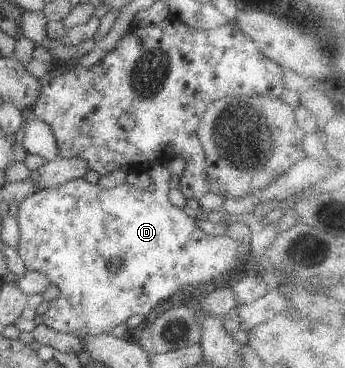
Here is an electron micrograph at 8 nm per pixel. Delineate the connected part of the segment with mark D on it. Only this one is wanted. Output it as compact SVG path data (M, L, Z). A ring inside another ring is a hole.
M75 178L61 185L50 187L48 189L39 189L33 195L30 195L26 201L22 201L19 205L20 210L17 216L17 223L20 229L20 243L18 243L18 255L24 260L24 264L29 272L40 271L48 277L48 281L52 285L56 285L59 289L59 295L56 299L49 303L46 313L42 315L44 324L55 331L74 334L82 339L88 335L100 335L100 333L111 333L114 327L125 323L129 317L136 314L145 317L152 316L158 309L164 305L174 303L177 295L184 289L194 287L195 285L205 285L212 287L218 278L230 276L232 281L241 274L240 269L248 261L251 241L248 239L234 240L225 235L208 235L199 229L193 219L188 217L182 209L175 207L169 201L169 195L164 191L147 191L129 185L127 183L118 185L114 189L102 189L101 186L92 185L83 178ZM112 259L120 259L120 267L116 271L110 271L110 261Z

